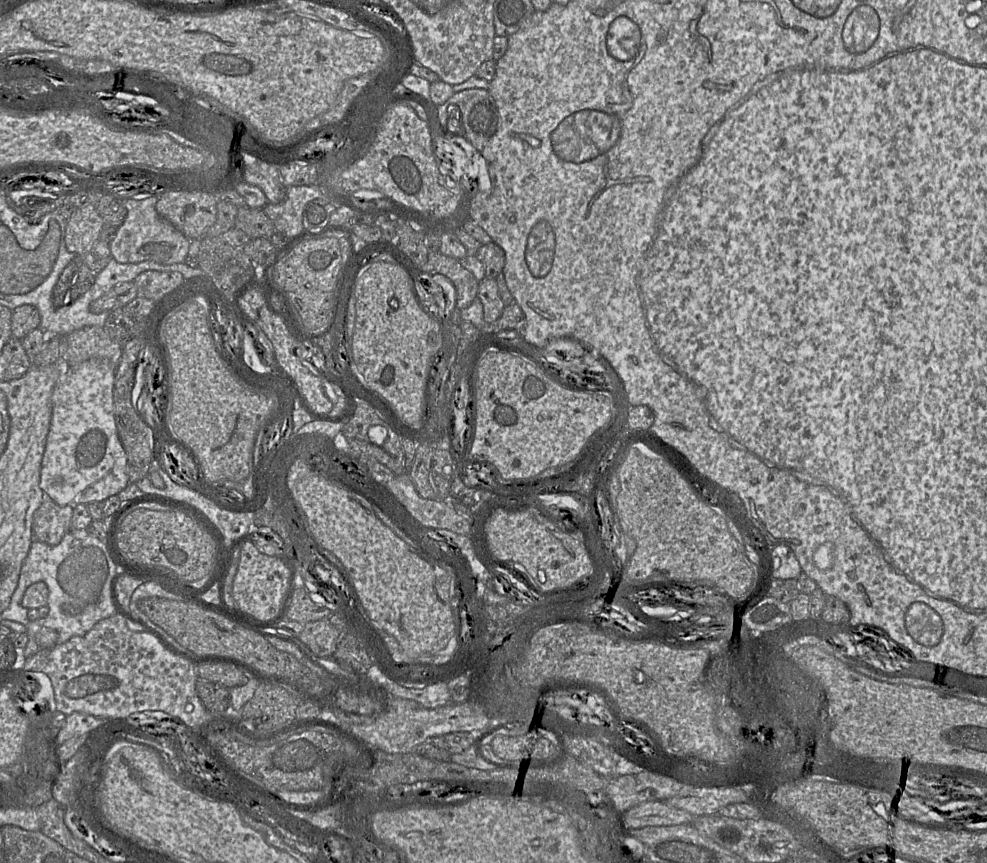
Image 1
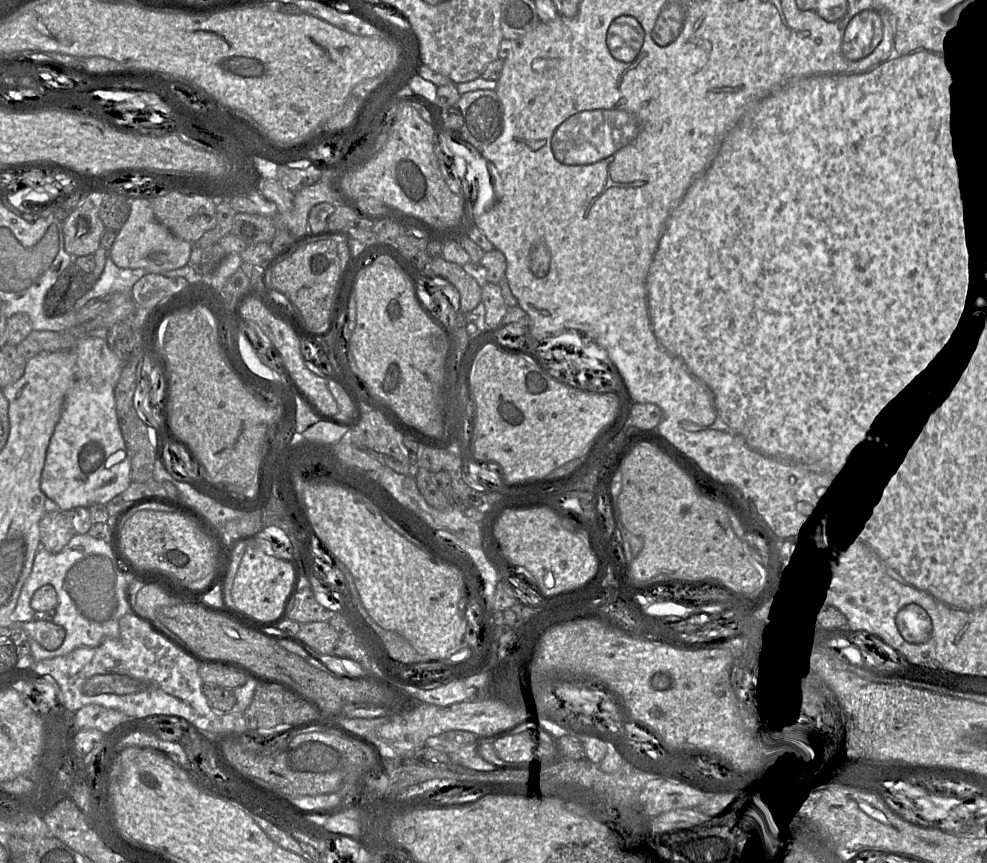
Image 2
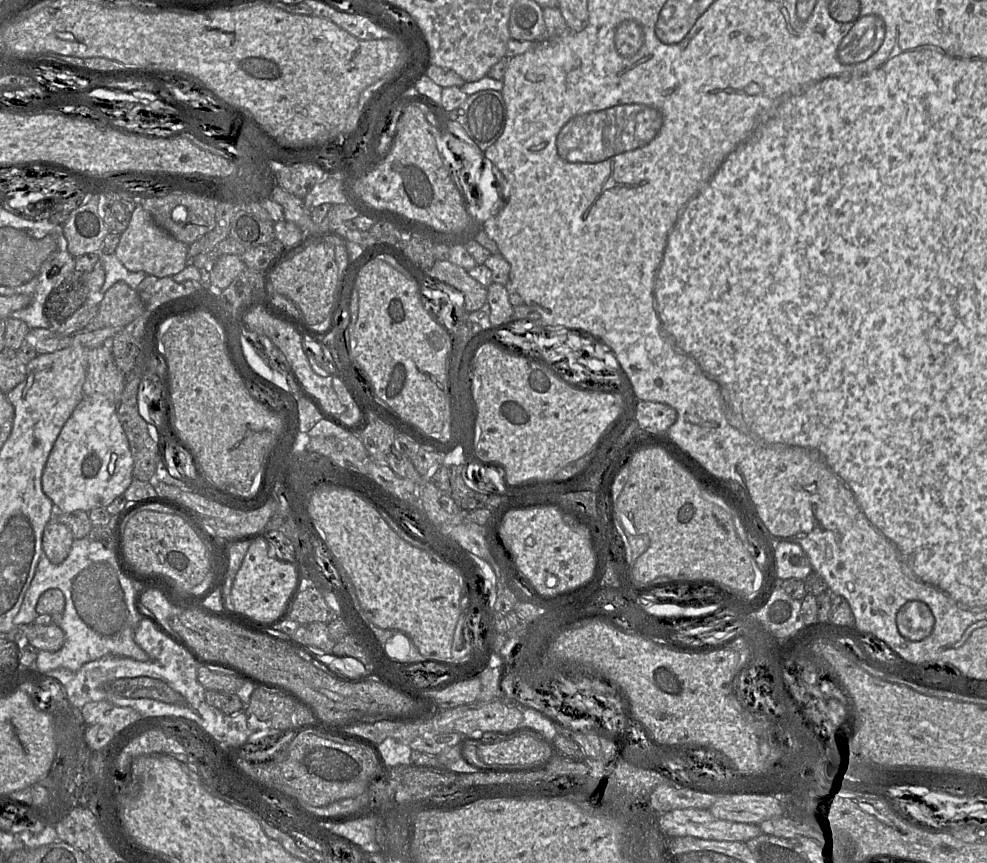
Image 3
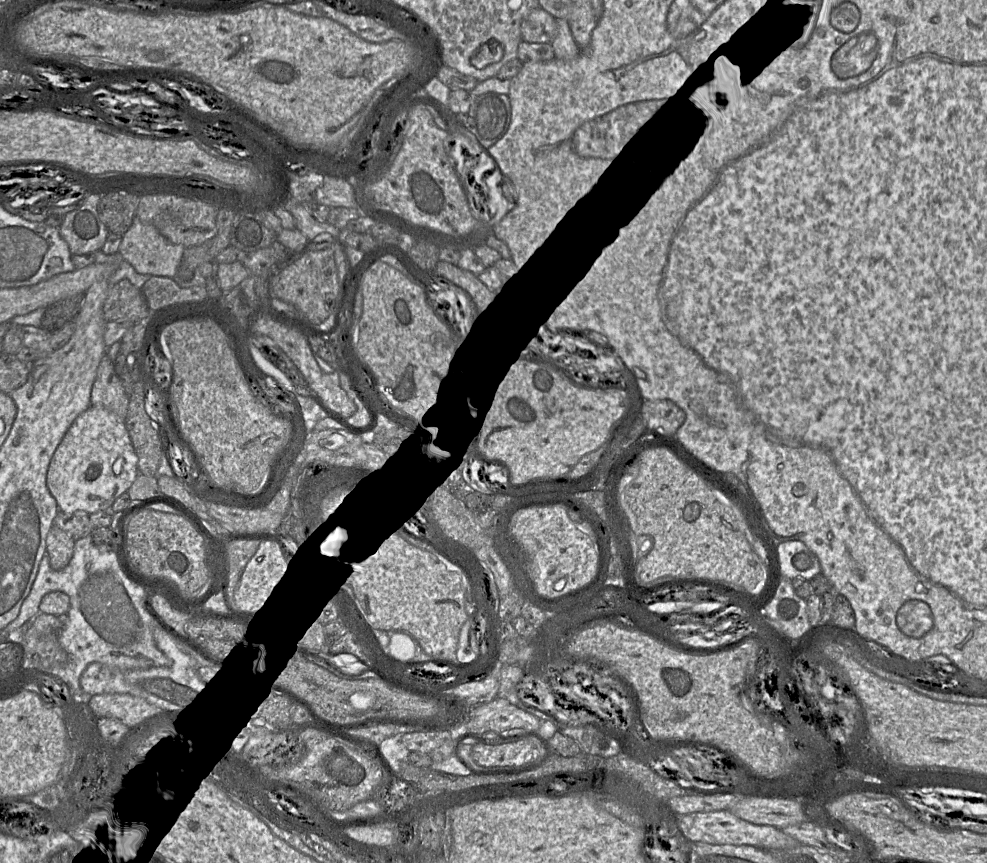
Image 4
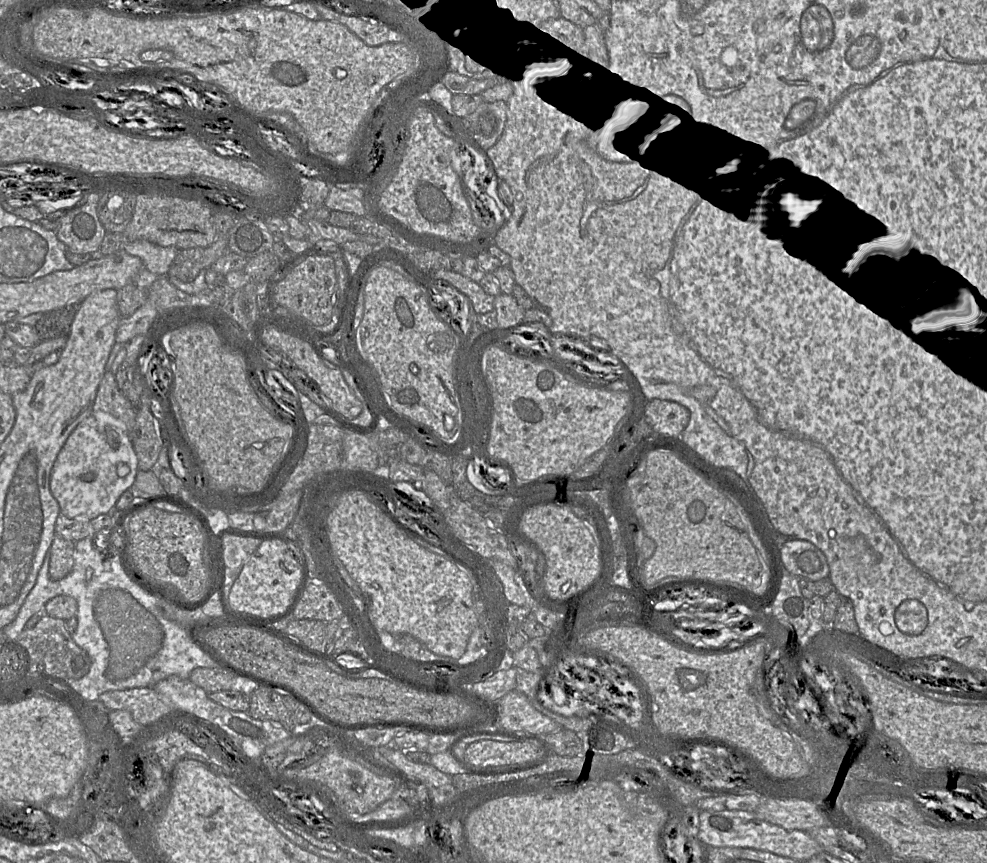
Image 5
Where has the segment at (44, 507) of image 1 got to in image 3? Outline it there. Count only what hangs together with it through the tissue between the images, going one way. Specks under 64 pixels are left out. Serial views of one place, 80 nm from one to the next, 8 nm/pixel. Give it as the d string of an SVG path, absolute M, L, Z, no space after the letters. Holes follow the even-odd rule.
M53 516L43 530L42 550L52 563L60 564L67 558L73 541L70 528Z

